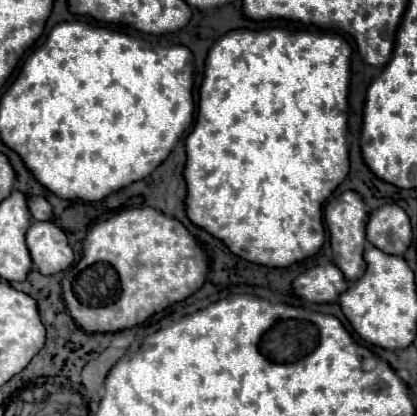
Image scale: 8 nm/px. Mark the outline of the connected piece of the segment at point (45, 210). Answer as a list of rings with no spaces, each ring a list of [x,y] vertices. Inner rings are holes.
[[[31,196],[29,198],[29,208],[31,208],[31,214],[33,214],[35,220],[53,220],[53,208],[45,198]]]

